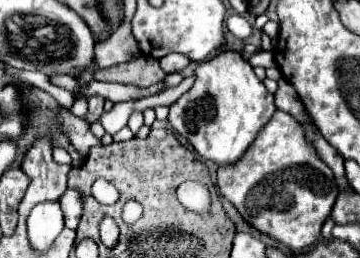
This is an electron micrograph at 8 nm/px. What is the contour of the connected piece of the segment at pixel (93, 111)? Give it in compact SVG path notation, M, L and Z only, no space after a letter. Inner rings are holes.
M98 96L88 98L88 114L84 116L84 120L86 120L88 124L98 122L100 116L102 116L102 106L104 106L104 100L102 100L102 98L98 98Z

